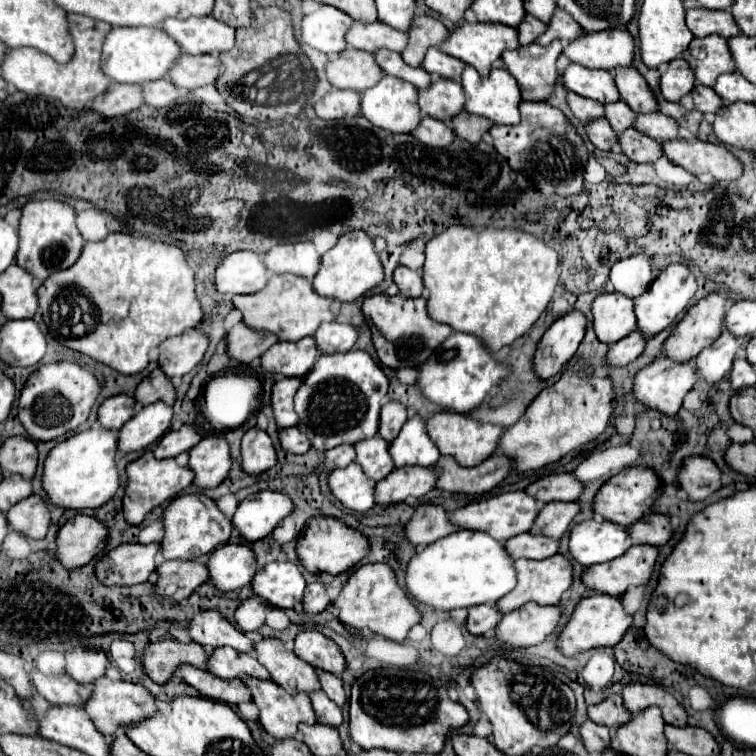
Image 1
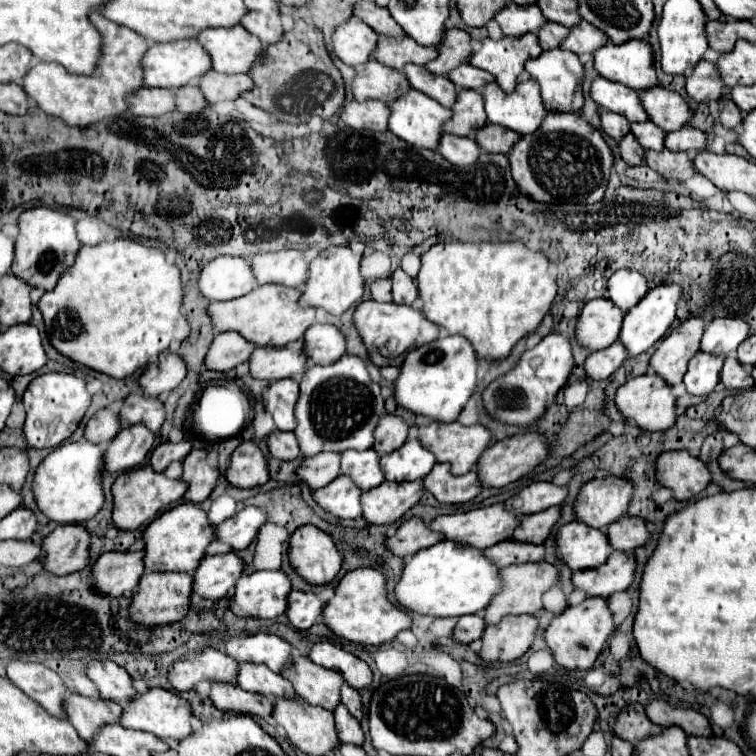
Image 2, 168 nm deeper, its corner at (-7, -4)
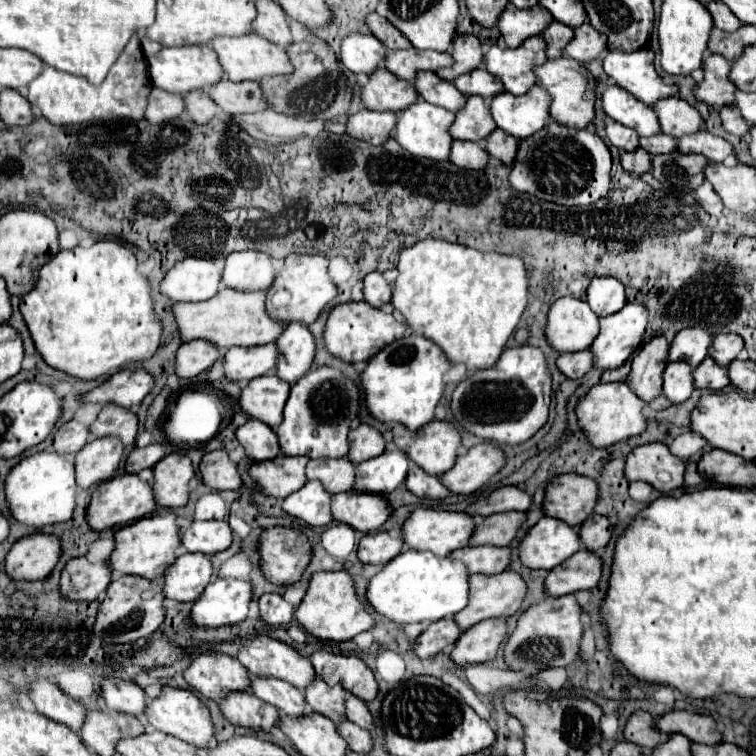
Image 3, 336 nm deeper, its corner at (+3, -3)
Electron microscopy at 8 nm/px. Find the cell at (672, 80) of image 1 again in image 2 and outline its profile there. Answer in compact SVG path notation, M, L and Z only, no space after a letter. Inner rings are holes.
M699 61L693 75L687 77L687 95L695 101L719 101L725 93L727 85L719 81L719 69L711 61Z

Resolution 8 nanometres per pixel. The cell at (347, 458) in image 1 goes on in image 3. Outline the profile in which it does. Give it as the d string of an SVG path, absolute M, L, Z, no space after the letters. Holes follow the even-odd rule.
M279 456L267 462L259 462L251 466L251 476L257 480L257 484L273 498L283 500L289 494L297 492L305 482L305 466L309 462L309 456Z

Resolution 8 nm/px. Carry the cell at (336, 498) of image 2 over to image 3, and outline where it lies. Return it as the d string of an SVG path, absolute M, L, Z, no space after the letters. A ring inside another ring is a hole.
M317 480L307 482L301 490L293 492L283 500L283 510L291 516L305 520L311 526L327 526L333 522L331 514L333 494Z

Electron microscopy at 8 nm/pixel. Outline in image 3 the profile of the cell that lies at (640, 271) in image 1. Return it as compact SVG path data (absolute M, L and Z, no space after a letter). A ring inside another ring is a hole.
M613 276L593 278L587 288L587 302L597 316L615 314L627 302L625 284Z

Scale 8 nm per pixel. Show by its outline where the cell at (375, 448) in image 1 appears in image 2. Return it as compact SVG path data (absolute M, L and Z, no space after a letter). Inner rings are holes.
M373 449L343 451L341 473L351 477L351 481L355 481L355 485L359 485L361 491L377 487L385 481L381 465L379 465L379 455Z

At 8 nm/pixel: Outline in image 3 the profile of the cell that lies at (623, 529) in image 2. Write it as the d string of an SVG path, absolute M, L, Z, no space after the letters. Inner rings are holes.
M601 514L589 516L589 520L585 520L585 524L581 524L581 530L579 530L583 544L587 546L587 550L593 550L593 552L605 548L609 544L611 534L613 534L613 524Z

